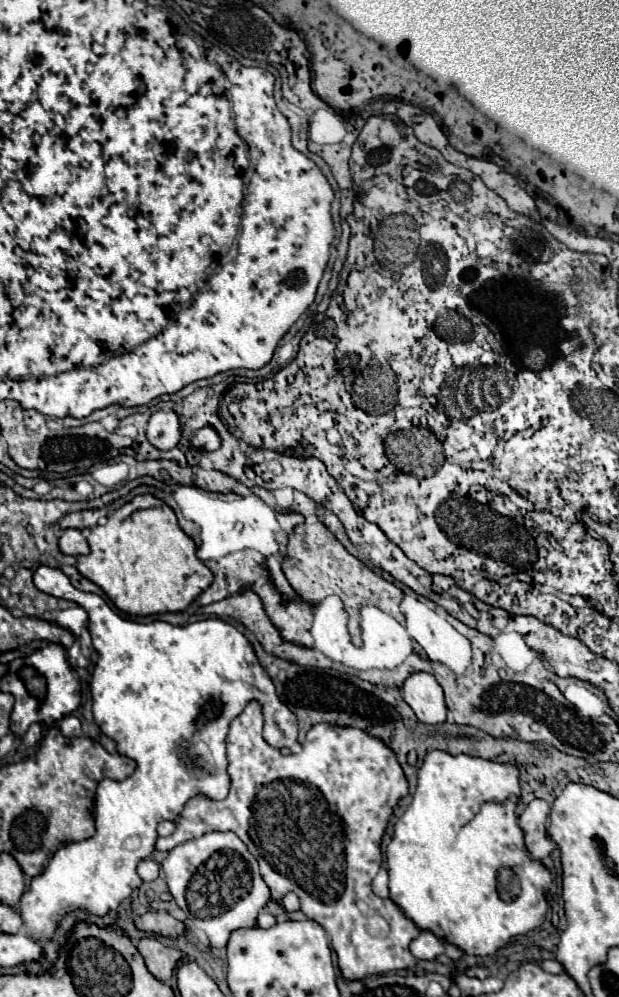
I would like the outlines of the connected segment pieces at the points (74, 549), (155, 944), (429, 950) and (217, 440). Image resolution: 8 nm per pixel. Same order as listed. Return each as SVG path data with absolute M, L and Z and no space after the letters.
M65 529L59 537L59 547L65 555L73 555L73 557L89 553L89 543L79 529Z
M143 937L137 945L141 949L141 955L145 959L147 969L159 979L159 981L169 981L173 975L175 965L183 959L183 953L177 947L169 947L155 937Z
M421 931L421 935L411 941L411 953L417 959L435 959L443 953L443 943L431 931Z
M203 427L203 429L199 429L199 431L195 433L195 437L193 437L191 443L193 443L193 447L203 449L203 451L215 451L215 449L221 447L221 437L217 435L215 429Z

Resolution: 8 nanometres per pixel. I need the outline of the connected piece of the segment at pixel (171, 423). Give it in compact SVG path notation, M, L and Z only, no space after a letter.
M157 411L147 423L147 439L157 449L173 449L181 439L181 419L175 411Z

